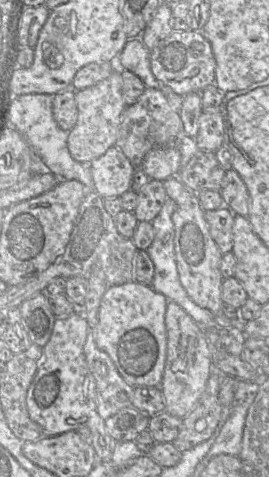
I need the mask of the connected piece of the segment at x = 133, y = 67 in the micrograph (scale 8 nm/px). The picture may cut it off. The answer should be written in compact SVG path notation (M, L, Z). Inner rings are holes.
M130 38L116 65L121 70L128 70L137 75L148 88L163 90L163 84L154 76L150 65L150 51L140 38Z

